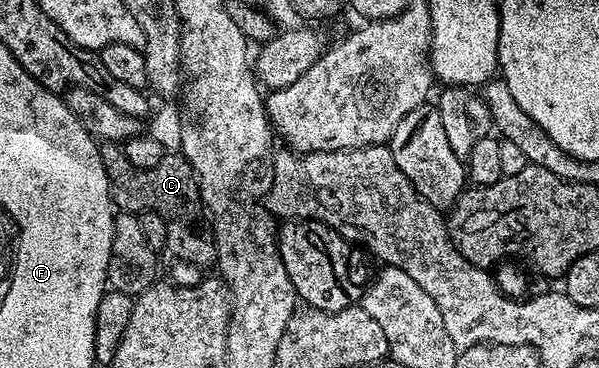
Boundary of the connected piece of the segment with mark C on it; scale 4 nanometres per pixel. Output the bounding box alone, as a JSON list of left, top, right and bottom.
[100,143,217,266]

